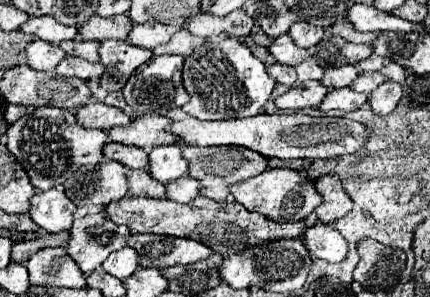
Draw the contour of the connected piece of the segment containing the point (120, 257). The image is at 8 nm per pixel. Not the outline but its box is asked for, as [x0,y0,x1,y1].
[103,247,139,281]

